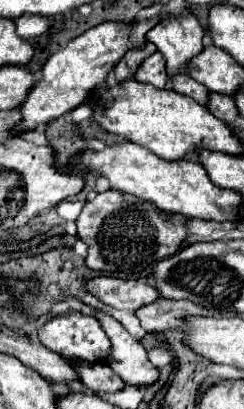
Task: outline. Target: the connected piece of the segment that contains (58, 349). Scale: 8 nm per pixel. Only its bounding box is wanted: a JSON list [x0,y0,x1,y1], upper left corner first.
[39,313,109,363]

